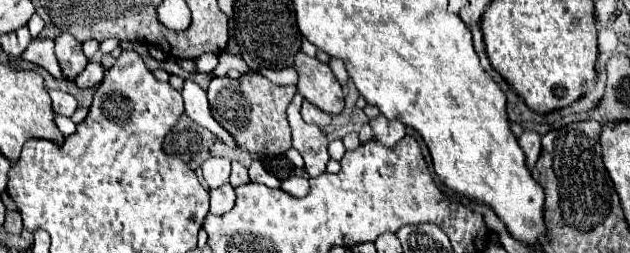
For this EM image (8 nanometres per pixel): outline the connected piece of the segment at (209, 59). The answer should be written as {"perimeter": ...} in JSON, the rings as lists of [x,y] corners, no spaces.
{"perimeter":[[[204,53],[204,55],[200,55],[198,59],[194,59],[194,63],[196,63],[196,71],[200,71],[200,73],[210,73],[210,71],[214,71],[216,65],[218,65],[218,55]]]}

